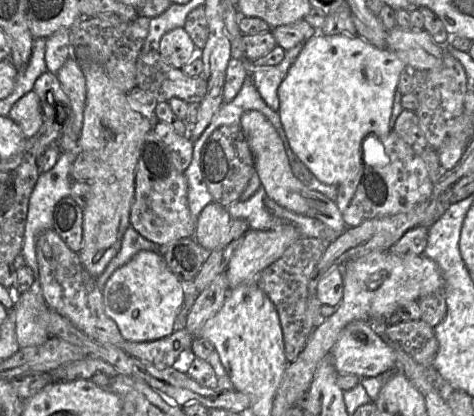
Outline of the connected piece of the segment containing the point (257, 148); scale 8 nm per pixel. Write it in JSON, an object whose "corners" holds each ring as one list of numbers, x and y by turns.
{"corners":[[249,110,242,114,240,125,244,131,255,160,255,171,268,196,288,210,315,218,335,231,343,231,346,225,335,201,319,191,306,187,292,172,283,142,276,129,264,114]]}

